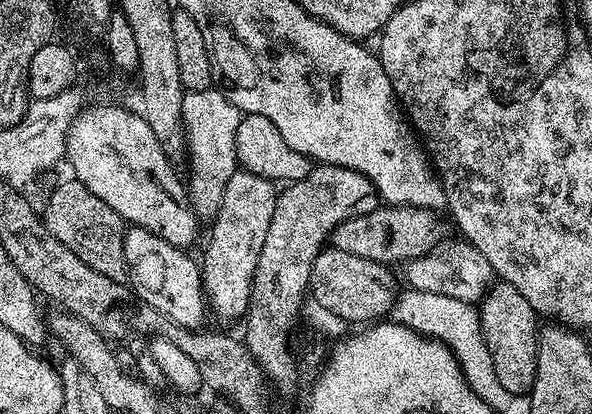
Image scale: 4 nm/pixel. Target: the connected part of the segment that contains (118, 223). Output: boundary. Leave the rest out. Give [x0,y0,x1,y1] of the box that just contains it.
[43,180,129,283]

